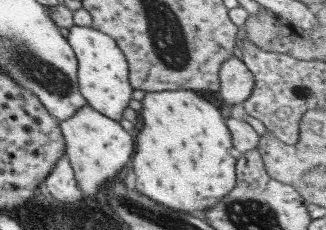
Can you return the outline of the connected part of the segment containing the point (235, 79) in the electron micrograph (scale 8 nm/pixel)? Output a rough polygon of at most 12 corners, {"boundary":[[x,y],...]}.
{"boundary":[[237,57],[219,67],[219,95],[243,103],[254,85]]}

